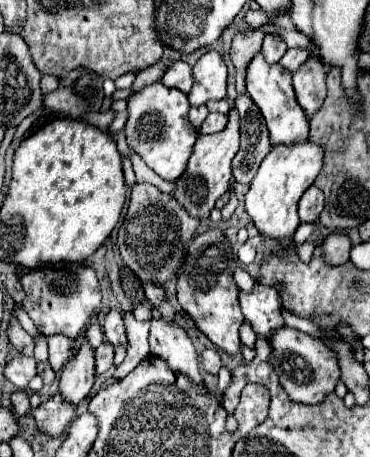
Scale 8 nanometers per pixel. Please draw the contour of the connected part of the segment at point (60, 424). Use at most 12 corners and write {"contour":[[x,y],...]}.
{"contour":[[55,394],[31,410],[37,426],[61,434],[77,410]]}

